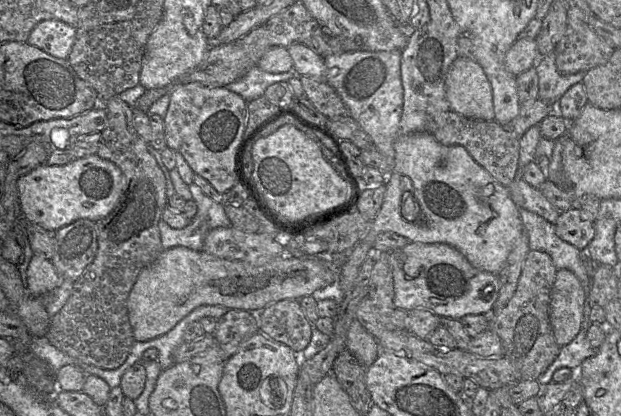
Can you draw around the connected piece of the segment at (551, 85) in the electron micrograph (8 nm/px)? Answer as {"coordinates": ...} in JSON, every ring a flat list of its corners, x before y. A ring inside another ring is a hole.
{"coordinates":[[550,52,544,57,539,57,535,65,538,75,538,98,556,107,556,104,565,92,574,84,583,80,585,72,562,75,556,66,555,52]]}

